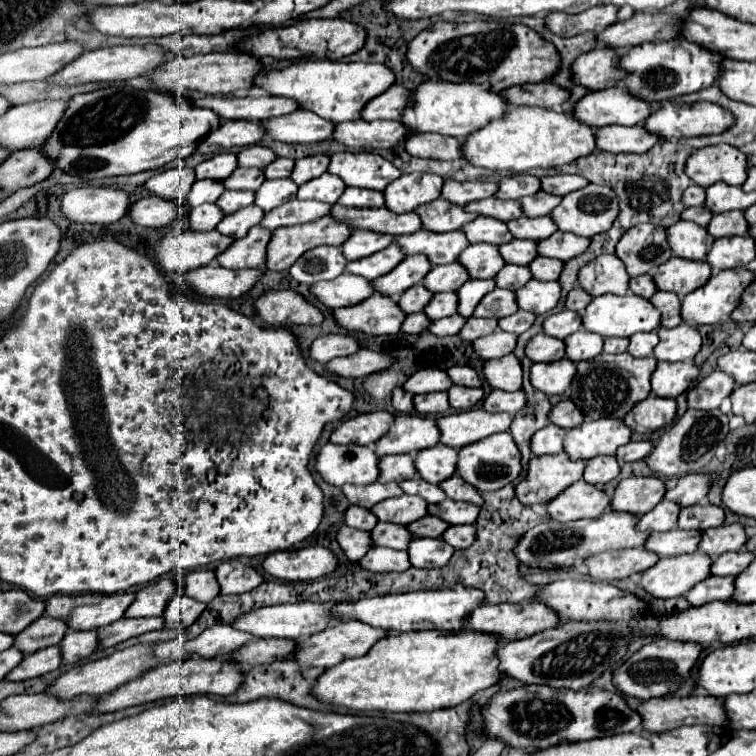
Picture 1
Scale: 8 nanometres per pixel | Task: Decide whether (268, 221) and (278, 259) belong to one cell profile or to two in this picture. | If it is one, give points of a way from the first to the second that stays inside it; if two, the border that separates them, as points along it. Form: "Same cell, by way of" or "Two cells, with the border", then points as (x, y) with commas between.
Two cells, with the border (273, 231), (282, 227), (314, 222), (331, 213)

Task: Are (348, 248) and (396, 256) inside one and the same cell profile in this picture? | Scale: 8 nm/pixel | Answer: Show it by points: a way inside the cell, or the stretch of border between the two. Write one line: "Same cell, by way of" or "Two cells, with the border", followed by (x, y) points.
Two cells, with the border (348, 261), (357, 261), (361, 260), (361, 258), (369, 257), (371, 254), (379, 253), (394, 243)

